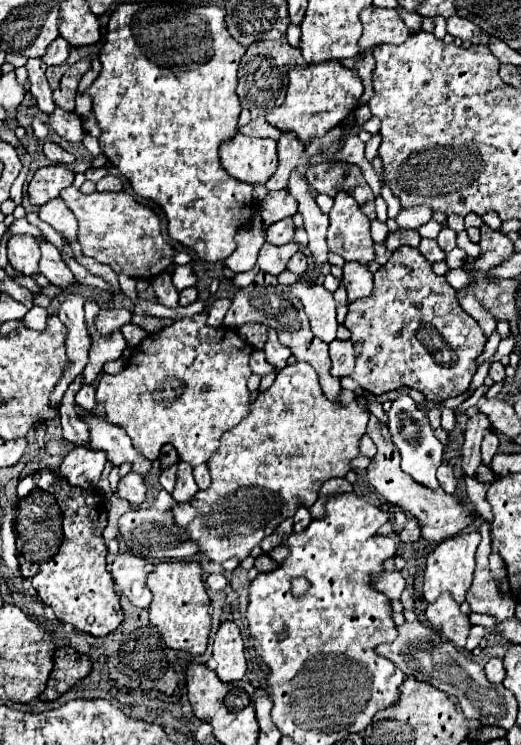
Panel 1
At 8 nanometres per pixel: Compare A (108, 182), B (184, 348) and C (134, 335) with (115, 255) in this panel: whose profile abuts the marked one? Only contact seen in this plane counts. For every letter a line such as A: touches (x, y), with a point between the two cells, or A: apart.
A: touches (109, 191)
B: apart
C: apart

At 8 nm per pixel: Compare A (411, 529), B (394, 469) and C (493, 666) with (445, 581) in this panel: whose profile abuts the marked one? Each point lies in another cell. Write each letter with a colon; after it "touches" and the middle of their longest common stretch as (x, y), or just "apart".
A: apart
B: touches (447, 538)
C: apart

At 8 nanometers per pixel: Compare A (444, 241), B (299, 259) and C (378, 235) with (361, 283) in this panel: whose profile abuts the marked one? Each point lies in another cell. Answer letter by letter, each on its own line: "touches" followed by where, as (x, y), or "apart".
A: apart
B: apart
C: apart

